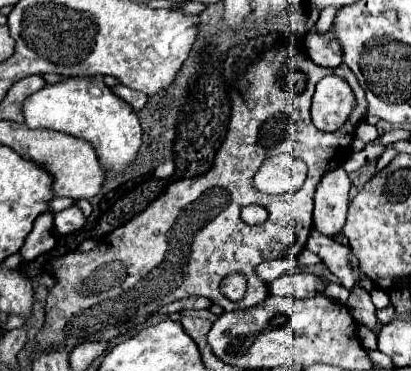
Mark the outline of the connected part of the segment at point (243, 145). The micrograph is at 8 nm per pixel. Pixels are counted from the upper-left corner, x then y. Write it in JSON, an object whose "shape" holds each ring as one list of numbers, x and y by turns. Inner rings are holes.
{"shape":[[278,44,263,51,254,59,246,71,238,77,233,84,230,99,232,104,232,119,228,123,226,139,214,159,214,165,208,173,192,179,182,179,172,183,162,197,158,197,146,211,130,219,126,225,114,229,110,235,106,235,96,249,88,253,68,253,60,257,54,263,54,277,56,287,50,289,46,299,46,325,38,333,38,351,50,351,56,347,72,349,82,341,110,341,118,335,126,335,128,329,142,325,150,313,154,313,160,305,186,299,186,297,206,297,214,305,220,305,224,311,238,311,248,309,258,303,262,303,270,293,268,285,256,275,256,267,262,261,278,259,278,257,296,257,304,251,306,239,312,231,312,195,316,189,316,183,326,171,332,171,344,163,344,159,350,153,350,145,354,139,354,131,360,121,366,119,368,113,368,101,364,95,364,89,360,87,356,75,348,67,336,67,328,71,326,67,320,67,308,59,306,49,302,44],[282,69,299,71,308,77,306,89,300,95,292,95,278,85],[326,75,338,75,346,79,356,95,356,115,360,111,360,117,350,117,346,125,340,129,340,133,324,133,314,127,310,117,310,105,316,83],[280,153,290,153,298,159,302,159,308,165,308,177,300,191,284,193,284,195,266,195,260,193,252,179,256,171,260,169,262,161],[246,205,260,205,268,211,268,221,262,225,246,225,240,217,242,207],[232,271,244,271,248,279,248,293,242,301,232,303,224,299,224,295,218,291,220,281,232,273]]}

